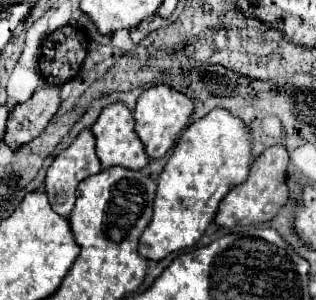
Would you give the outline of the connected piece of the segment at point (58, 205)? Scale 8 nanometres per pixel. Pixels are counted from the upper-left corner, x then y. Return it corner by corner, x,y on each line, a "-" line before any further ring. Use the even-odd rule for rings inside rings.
84,129
84,131
76,137
76,141
74,141
68,149
64,149
64,151
52,161
52,165
50,165
48,171
46,171
46,181
44,181
44,185
46,185
46,195
48,195
48,201
50,201
52,209
54,209
58,215
68,217
70,211
74,209
74,203
76,203
76,187
78,187
78,183
80,183
82,179
90,177
90,175
96,175
98,171
100,171
100,163
98,163
96,155
94,155
94,135
92,135
90,129

